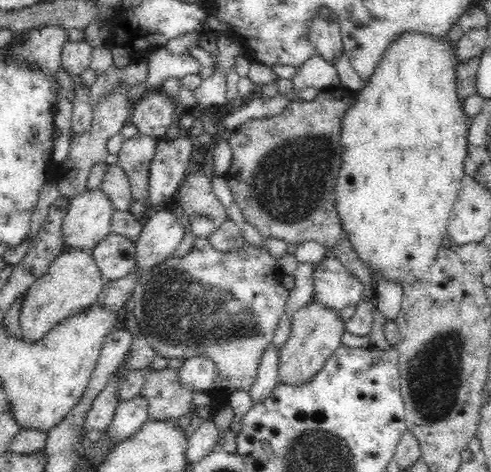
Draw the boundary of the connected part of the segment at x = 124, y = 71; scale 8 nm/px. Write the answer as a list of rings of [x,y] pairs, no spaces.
[[[134,60],[127,65],[119,66],[113,62],[107,71],[104,71],[89,86],[91,90],[91,105],[104,96],[117,82],[123,81],[128,85],[144,86],[149,74],[149,64],[147,60]]]

